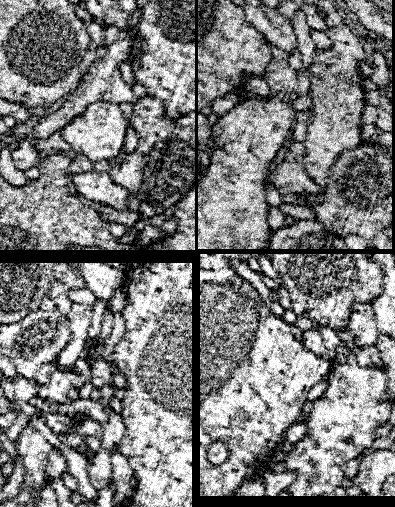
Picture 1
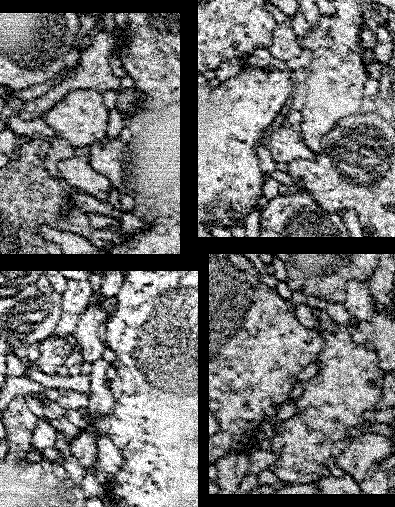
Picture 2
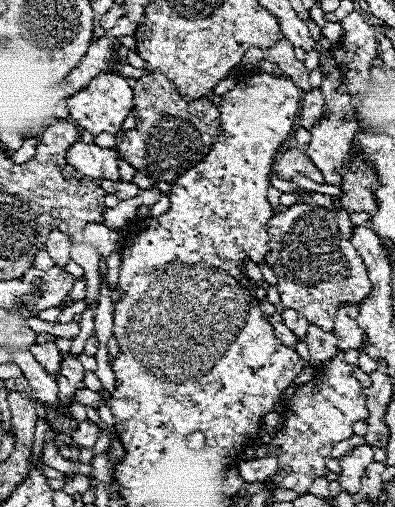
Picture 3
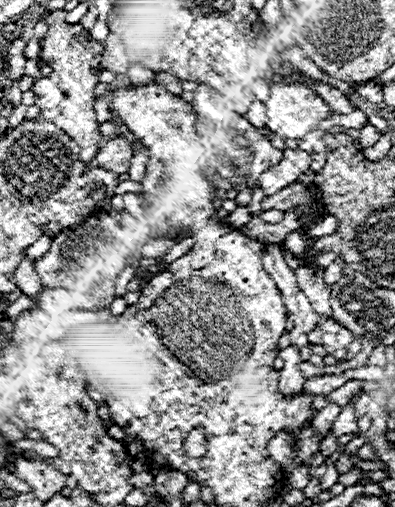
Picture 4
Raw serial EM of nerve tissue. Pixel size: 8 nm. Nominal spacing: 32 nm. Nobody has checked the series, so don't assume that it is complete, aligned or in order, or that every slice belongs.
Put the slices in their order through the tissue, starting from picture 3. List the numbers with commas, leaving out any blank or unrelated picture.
3, 1, 2, 4

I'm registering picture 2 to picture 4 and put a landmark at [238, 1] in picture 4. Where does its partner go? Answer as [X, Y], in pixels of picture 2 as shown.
[142, 19]

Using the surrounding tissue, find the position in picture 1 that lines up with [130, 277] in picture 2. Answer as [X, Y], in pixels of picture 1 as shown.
[134, 297]

